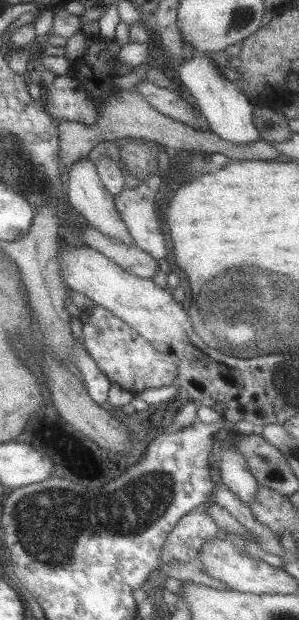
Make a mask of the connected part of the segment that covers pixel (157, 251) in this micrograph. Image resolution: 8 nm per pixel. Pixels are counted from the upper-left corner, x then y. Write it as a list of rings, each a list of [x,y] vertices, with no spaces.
[[[159,174],[152,175],[134,189],[125,189],[115,197],[117,210],[127,223],[136,245],[162,263],[167,256],[167,242],[157,216],[157,194],[163,184],[165,182],[159,178]]]

